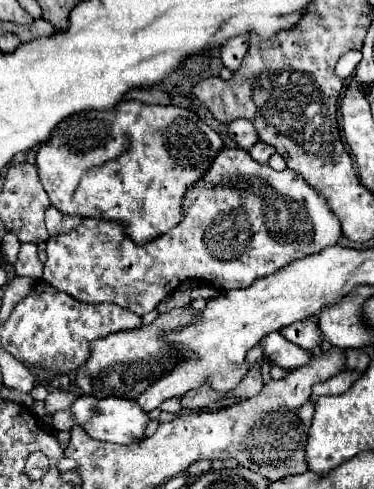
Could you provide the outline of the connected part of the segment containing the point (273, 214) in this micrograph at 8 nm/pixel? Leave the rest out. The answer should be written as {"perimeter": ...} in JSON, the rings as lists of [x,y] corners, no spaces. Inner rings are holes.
{"perimeter":[[[223,148],[207,174],[187,192],[185,204],[185,220],[159,240],[145,246],[131,244],[131,240],[123,234],[121,224],[85,218],[79,228],[59,234],[47,242],[43,280],[79,302],[109,302],[143,316],[155,310],[157,304],[171,296],[185,280],[201,280],[219,290],[247,288],[257,278],[275,274],[293,260],[321,252],[327,246],[335,246],[341,238],[339,218],[329,210],[325,198],[315,192],[315,188],[311,188],[297,172],[275,172],[269,164],[255,162],[249,152],[241,148]]]}

